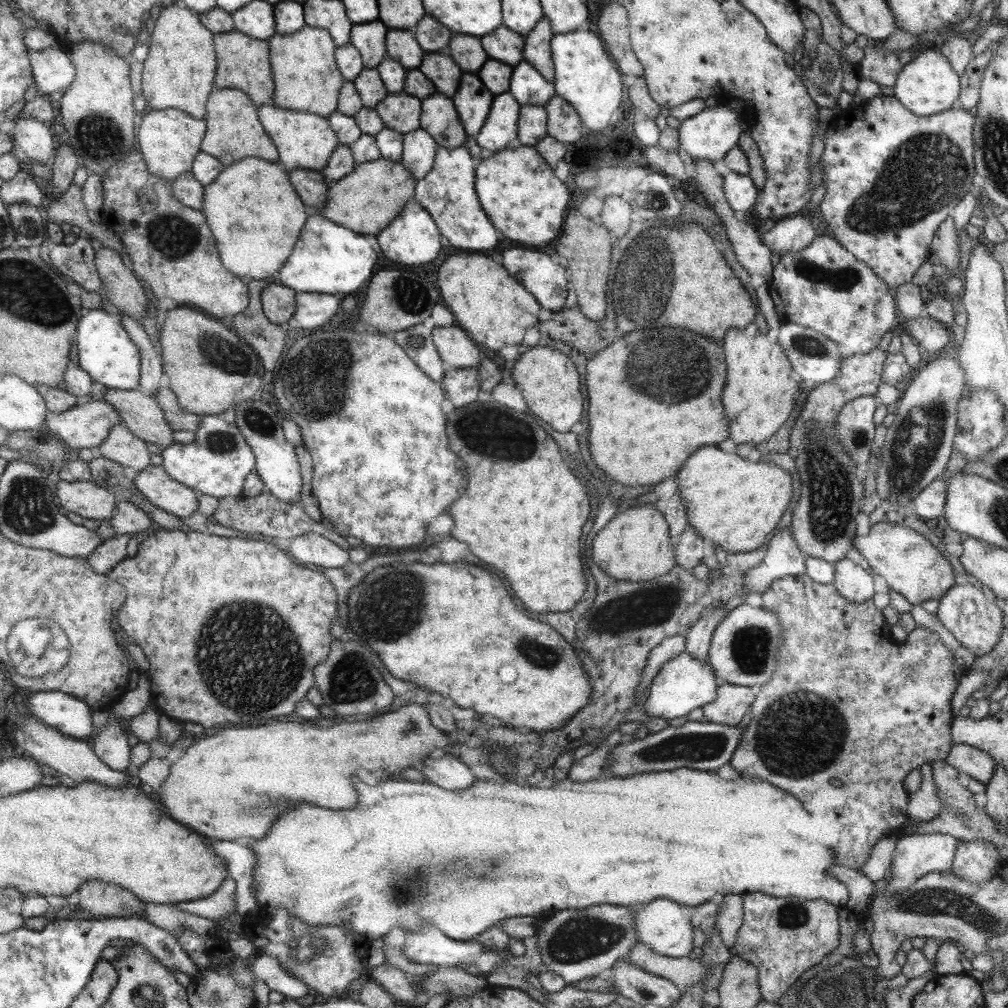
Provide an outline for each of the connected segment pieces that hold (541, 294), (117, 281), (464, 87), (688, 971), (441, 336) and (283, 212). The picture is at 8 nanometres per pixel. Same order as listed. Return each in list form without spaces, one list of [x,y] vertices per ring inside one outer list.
[[[519,248],[505,250],[503,254],[503,266],[509,266],[509,274],[513,278],[521,278],[533,294],[537,294],[537,302],[544,311],[559,312],[563,310],[565,296],[565,274],[563,268],[553,264],[550,256],[541,252],[527,252]]]
[[[98,246],[96,266],[102,278],[103,294],[107,295],[114,308],[142,324],[146,315],[148,299],[141,283],[132,271],[125,267],[119,252]]]
[[[473,73],[461,75],[460,88],[450,97],[465,134],[475,136],[487,121],[493,96]]]
[[[641,942],[633,944],[629,948],[629,954],[625,957],[629,963],[651,975],[659,975],[660,978],[669,980],[678,988],[684,990],[702,982],[704,990],[715,990],[721,981],[724,964],[717,964],[711,970],[699,960],[699,958],[668,958],[649,951]]]
[[[455,324],[447,328],[435,326],[430,333],[440,359],[453,369],[475,368],[479,364],[479,346],[473,344]]]
[[[245,157],[224,167],[219,176],[217,182],[204,187],[201,212],[207,216],[209,226],[213,226],[217,250],[221,250],[220,262],[239,278],[261,280],[271,277],[291,254],[310,210],[296,193],[288,173],[278,163]]]

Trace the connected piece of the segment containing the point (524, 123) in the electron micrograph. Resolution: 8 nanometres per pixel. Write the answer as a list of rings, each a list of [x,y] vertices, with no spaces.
[[[520,106],[517,136],[520,145],[535,146],[547,133],[547,112],[543,106]]]

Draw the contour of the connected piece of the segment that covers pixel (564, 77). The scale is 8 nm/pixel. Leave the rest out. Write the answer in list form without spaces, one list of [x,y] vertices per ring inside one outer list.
[[[569,32],[553,34],[551,57],[554,63],[555,93],[575,108],[581,122],[589,130],[603,130],[611,114],[619,108],[621,102],[621,78],[613,68],[613,62],[601,48],[601,42],[591,32]]]

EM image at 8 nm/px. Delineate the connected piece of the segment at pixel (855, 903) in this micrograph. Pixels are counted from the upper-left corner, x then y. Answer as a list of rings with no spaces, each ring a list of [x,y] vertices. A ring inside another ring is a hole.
[[[835,864],[828,866],[827,875],[839,879],[848,887],[849,898],[845,908],[853,913],[865,912],[871,897],[875,895],[876,882],[871,882],[859,870],[851,870]]]

